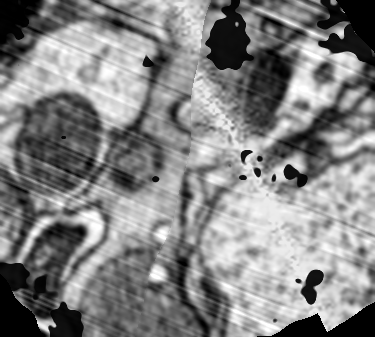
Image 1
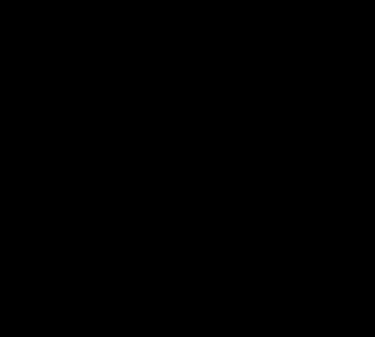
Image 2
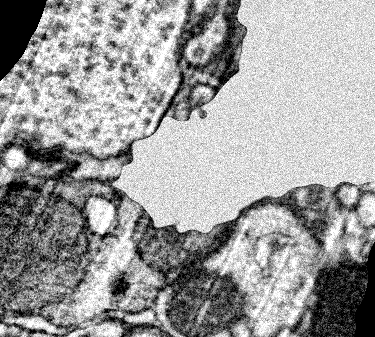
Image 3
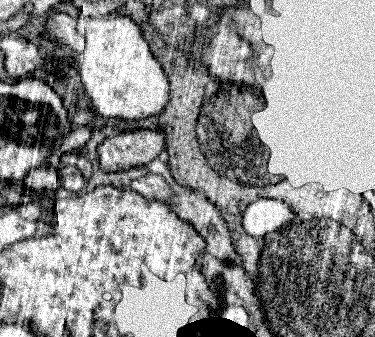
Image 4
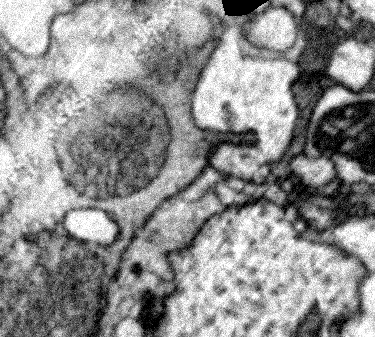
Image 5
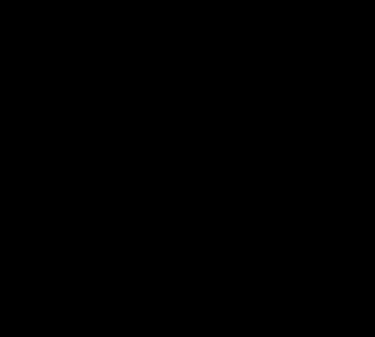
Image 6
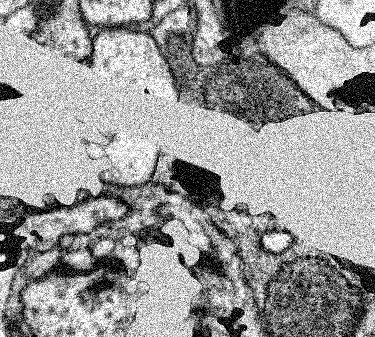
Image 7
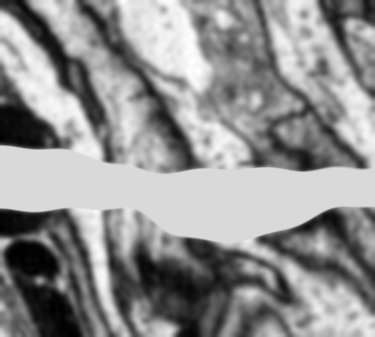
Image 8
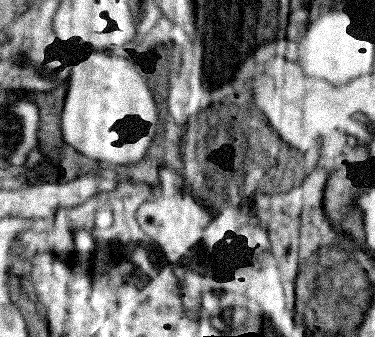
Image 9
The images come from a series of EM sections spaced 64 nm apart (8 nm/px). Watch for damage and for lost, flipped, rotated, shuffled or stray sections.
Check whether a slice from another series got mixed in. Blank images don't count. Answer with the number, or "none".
8

